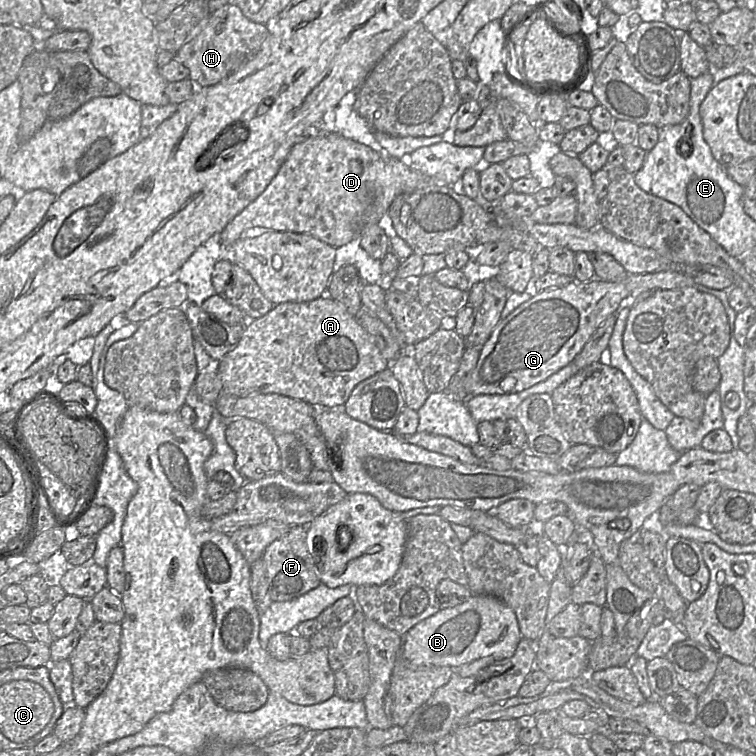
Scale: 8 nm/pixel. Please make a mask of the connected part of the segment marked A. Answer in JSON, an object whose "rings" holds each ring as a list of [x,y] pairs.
{"rings":[[[324,295],[308,302],[287,302],[274,305],[273,309],[266,315],[255,319],[247,320],[244,327],[244,333],[237,346],[227,353],[220,361],[214,361],[213,368],[216,368],[223,384],[222,394],[229,394],[237,397],[247,397],[249,395],[259,394],[279,394],[293,399],[304,401],[316,409],[331,409],[338,406],[344,406],[353,389],[363,380],[372,377],[390,367],[390,362],[381,358],[380,350],[374,342],[374,339],[360,325],[356,316],[351,315],[344,304]]]}

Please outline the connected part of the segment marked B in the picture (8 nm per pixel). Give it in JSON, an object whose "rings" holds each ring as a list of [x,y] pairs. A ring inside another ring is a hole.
{"rings":[[[473,594],[466,602],[442,608],[412,627],[404,636],[403,656],[414,666],[440,666],[457,669],[476,659],[491,656],[510,658],[522,639],[513,610],[489,595]]]}

